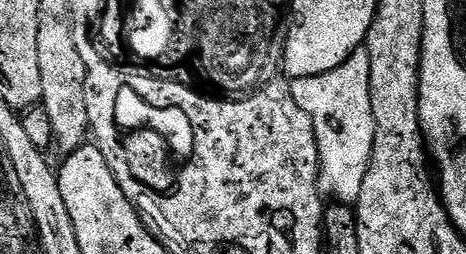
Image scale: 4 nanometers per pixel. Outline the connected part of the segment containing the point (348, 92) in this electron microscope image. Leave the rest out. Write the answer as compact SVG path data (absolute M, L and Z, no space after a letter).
M364 46L351 53L347 62L327 74L299 78L289 89L295 102L313 123L321 168L317 172L317 188L322 197L341 204L356 205L363 178L367 178L371 150L375 142L375 122L371 114L371 58Z

